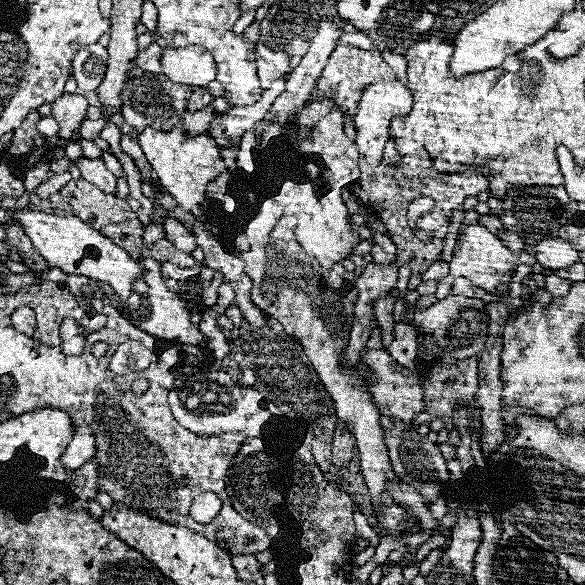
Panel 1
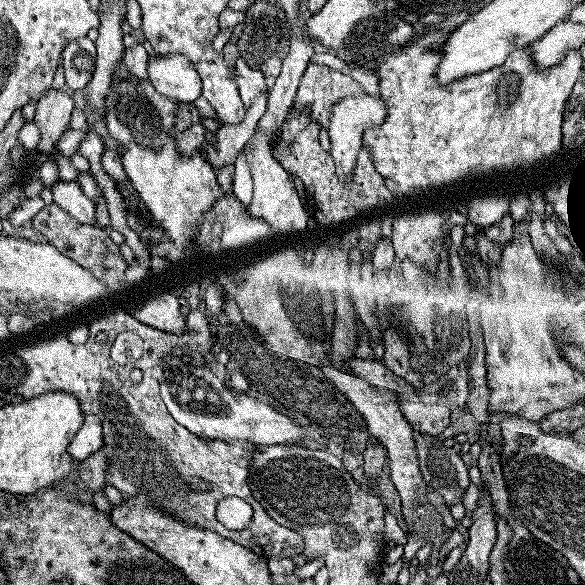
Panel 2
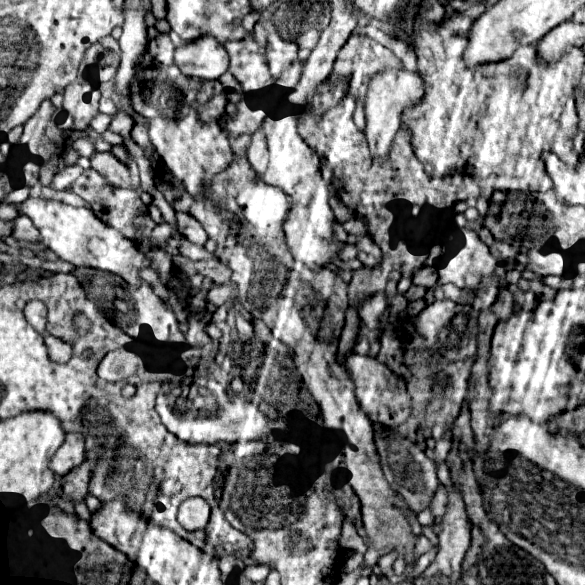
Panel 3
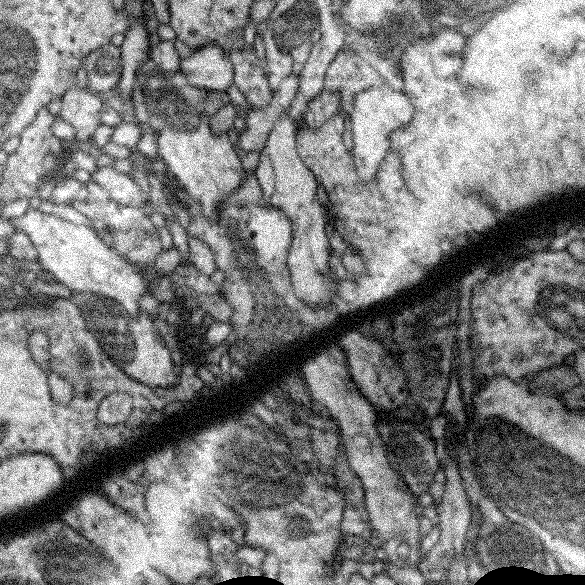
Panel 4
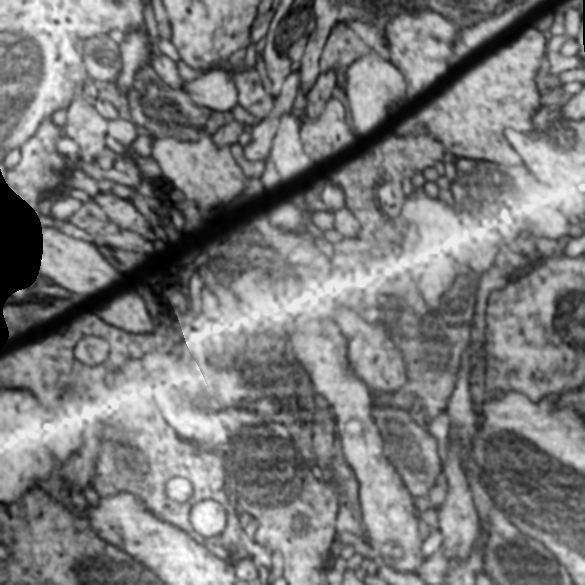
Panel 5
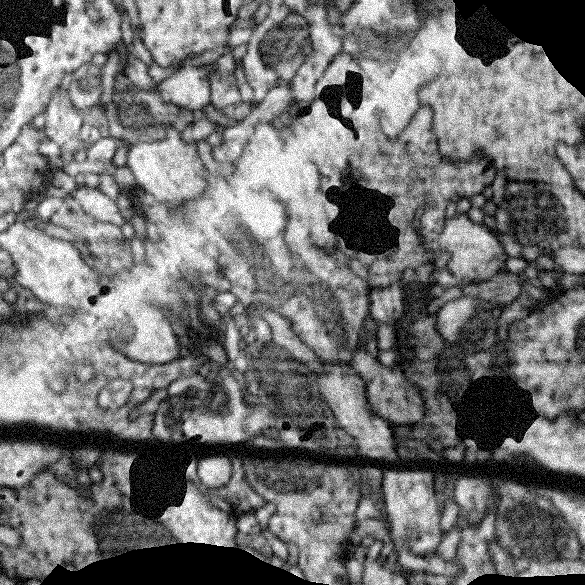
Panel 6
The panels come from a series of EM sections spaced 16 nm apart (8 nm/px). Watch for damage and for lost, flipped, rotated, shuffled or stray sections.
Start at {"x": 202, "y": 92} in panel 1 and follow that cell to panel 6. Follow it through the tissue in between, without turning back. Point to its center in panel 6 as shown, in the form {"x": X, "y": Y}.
{"x": 186, "y": 117}

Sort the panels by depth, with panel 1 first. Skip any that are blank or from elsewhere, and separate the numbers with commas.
1, 2, 3, 4, 5, 6

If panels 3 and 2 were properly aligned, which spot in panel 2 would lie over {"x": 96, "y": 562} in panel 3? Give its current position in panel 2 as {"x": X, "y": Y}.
{"x": 120, "y": 556}

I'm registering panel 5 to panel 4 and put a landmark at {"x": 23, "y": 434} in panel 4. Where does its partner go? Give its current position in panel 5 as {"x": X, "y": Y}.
{"x": 0, "y": 371}

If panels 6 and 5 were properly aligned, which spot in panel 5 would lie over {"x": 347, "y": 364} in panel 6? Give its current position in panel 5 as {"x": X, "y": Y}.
{"x": 327, "y": 319}

